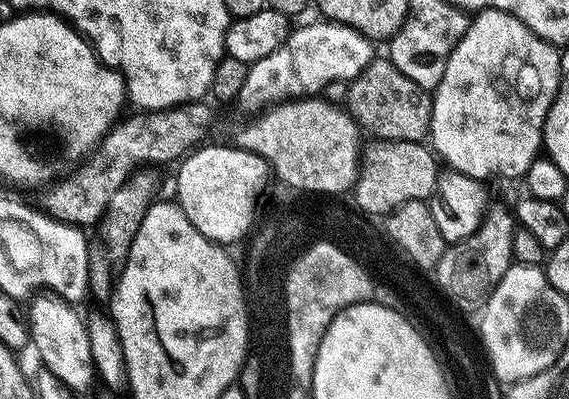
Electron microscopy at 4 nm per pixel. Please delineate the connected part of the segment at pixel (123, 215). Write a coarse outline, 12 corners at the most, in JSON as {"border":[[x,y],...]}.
{"border":[[137,171],[88,238],[88,292],[112,298],[157,193]]}

